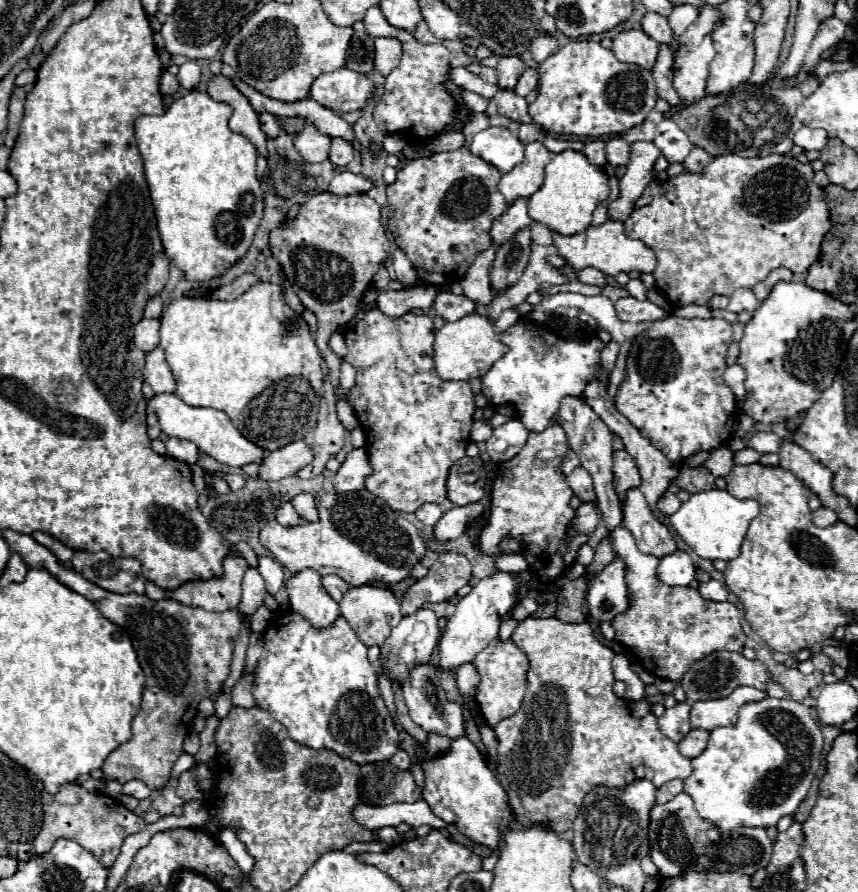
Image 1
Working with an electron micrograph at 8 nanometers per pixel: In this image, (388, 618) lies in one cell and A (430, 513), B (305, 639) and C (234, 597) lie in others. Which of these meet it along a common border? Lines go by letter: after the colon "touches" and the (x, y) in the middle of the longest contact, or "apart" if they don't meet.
A: apart
B: touches (354, 631)
C: apart

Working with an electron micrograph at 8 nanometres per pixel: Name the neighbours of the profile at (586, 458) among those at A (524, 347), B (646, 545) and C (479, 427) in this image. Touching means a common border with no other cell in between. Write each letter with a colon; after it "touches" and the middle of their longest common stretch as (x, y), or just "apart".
A: touches (564, 397)
B: touches (622, 514)
C: apart

